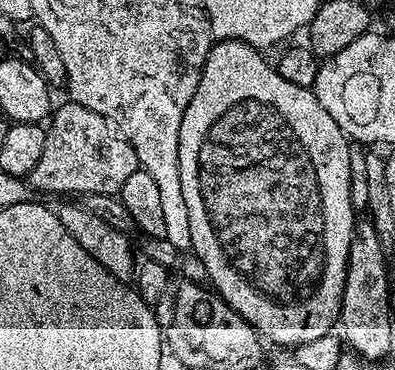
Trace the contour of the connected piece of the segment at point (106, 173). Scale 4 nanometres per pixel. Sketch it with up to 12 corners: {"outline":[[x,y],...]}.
{"outline":[[66,99],[45,126],[28,184],[121,194],[137,152],[96,111]]}

